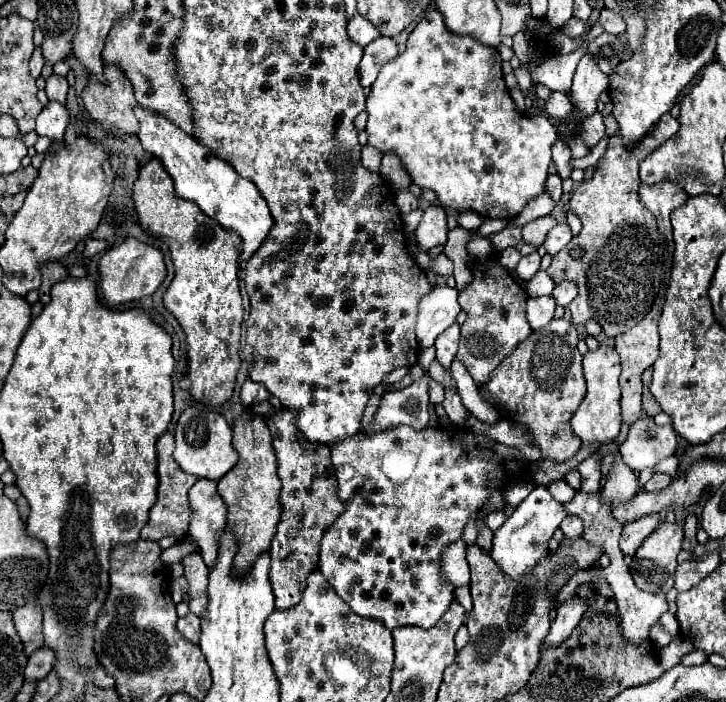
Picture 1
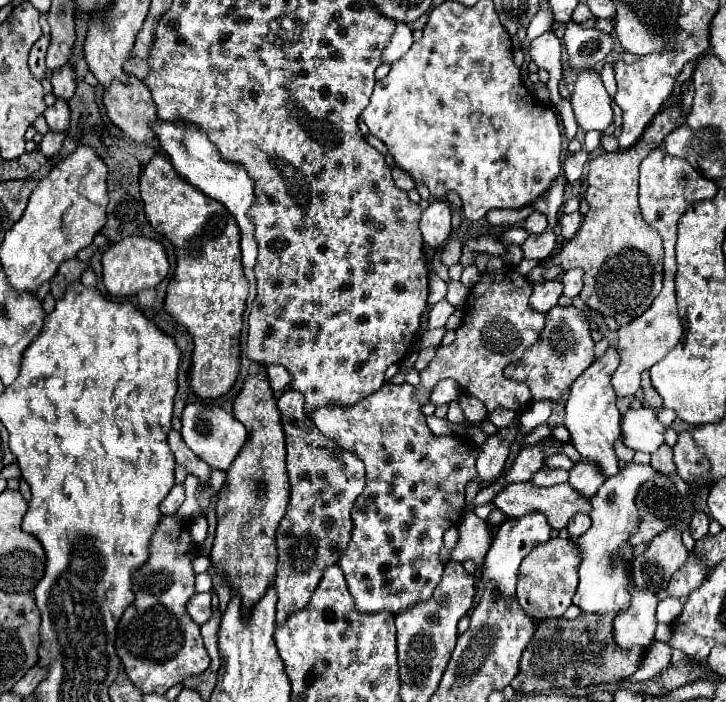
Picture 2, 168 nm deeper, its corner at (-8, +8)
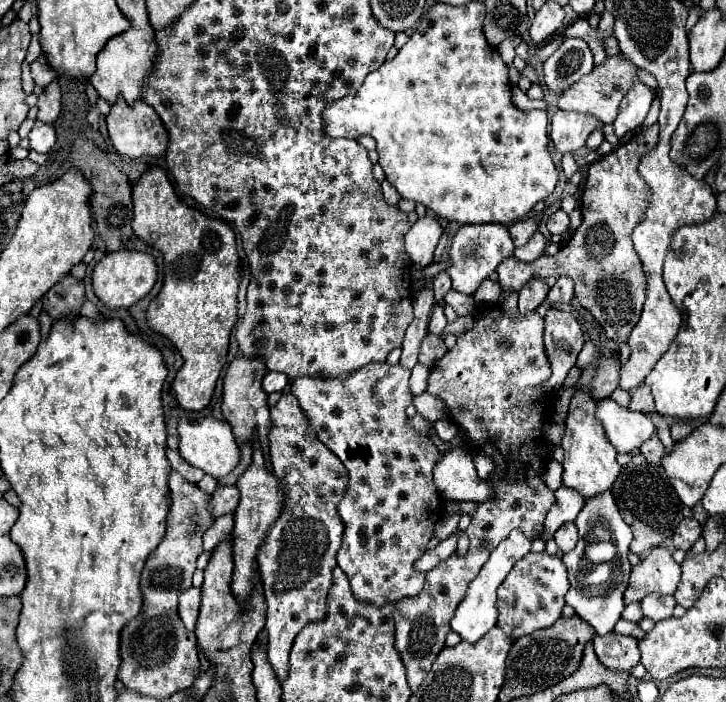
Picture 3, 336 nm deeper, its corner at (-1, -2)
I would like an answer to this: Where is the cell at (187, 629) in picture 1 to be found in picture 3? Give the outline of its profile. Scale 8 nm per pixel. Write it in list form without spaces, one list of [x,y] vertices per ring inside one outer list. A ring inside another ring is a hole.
[[[189,588],[179,596],[179,616],[187,630],[195,630],[199,606],[201,606],[201,590],[199,588]]]

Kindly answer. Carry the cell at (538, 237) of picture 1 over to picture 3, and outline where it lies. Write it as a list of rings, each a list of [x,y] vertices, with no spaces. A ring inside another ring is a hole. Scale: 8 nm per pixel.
[[[525,218],[525,220],[521,220],[521,222],[515,222],[515,224],[509,228],[509,234],[511,234],[515,246],[523,246],[537,230],[539,230],[539,222],[533,220],[533,218]]]

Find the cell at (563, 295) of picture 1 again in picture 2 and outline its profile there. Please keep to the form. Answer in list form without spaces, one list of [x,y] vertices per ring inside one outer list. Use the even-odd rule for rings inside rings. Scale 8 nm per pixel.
[[[566,270],[562,276],[562,284],[564,284],[564,296],[578,296],[582,290],[582,272],[580,270]]]

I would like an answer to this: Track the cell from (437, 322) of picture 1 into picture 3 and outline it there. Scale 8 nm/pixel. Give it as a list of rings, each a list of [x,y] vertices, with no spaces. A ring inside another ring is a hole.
[[[435,304],[435,310],[433,310],[431,320],[429,320],[429,334],[441,334],[445,324],[447,324],[447,318],[443,314],[443,308],[439,304]]]

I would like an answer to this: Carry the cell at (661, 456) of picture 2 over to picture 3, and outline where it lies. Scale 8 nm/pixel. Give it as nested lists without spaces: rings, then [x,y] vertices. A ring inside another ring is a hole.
[[[653,436],[649,442],[645,442],[641,446],[641,456],[645,456],[647,464],[659,466],[661,464],[661,458],[665,456],[665,446],[657,440],[657,436]]]

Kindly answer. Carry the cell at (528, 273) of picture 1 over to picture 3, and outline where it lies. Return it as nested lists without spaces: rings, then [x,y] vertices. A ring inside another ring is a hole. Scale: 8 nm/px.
[[[537,232],[525,245],[515,248],[515,256],[521,262],[533,262],[533,260],[537,260],[543,254],[546,244],[547,240],[545,237],[540,232]]]

